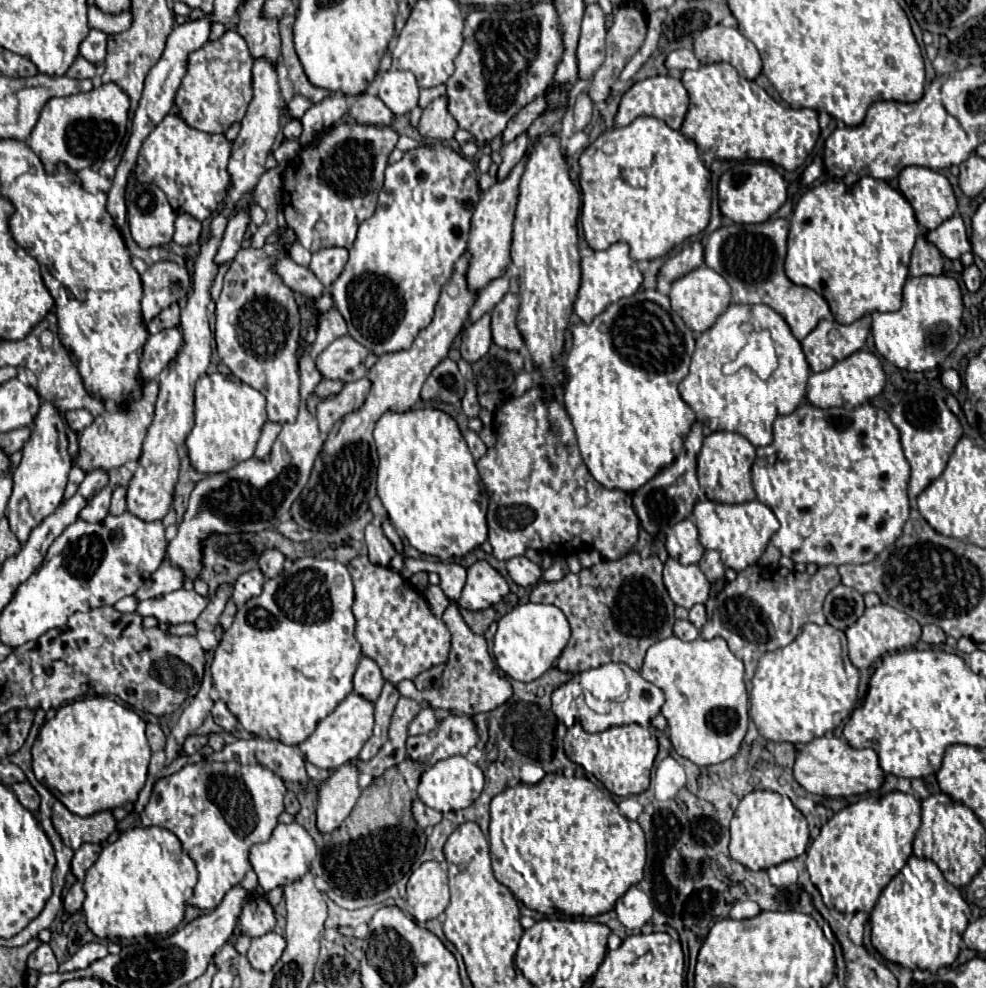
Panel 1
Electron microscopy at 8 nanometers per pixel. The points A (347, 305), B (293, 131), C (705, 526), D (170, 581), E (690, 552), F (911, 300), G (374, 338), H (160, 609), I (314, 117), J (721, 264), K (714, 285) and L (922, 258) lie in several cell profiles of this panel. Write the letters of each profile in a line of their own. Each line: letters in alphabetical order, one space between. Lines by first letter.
A G
B
C
D
E
F
H
I
J
K
L

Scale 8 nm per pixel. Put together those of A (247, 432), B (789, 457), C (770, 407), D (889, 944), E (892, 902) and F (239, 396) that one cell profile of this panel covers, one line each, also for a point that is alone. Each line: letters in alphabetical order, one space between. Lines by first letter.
A F
B
C
D E

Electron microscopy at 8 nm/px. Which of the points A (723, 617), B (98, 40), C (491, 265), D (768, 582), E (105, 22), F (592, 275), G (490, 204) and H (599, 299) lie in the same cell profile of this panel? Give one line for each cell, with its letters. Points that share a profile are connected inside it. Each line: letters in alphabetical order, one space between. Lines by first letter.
A D
B
C G
E
F H

